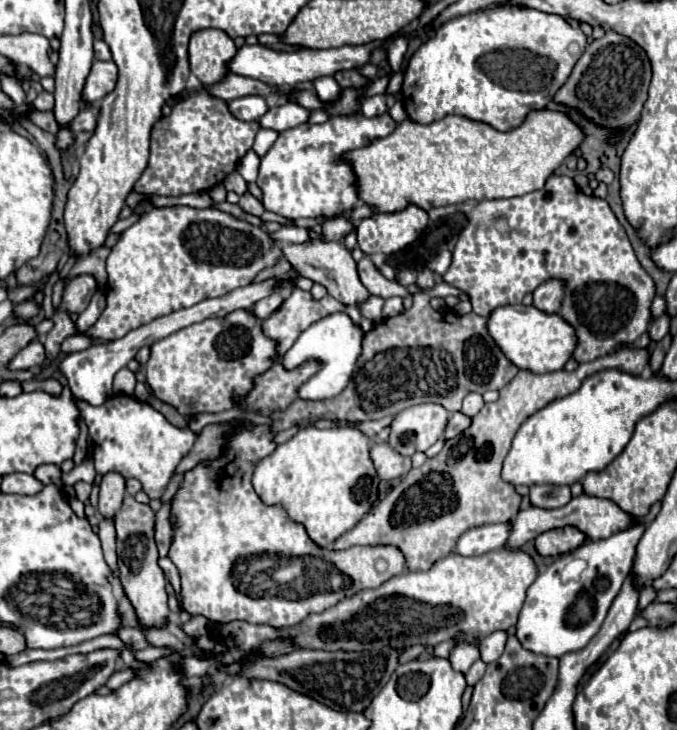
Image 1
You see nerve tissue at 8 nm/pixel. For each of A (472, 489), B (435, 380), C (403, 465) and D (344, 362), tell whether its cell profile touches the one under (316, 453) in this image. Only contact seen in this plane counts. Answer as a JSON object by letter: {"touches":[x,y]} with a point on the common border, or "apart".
{"A":{"touches":[357,523]},"B":{"touches":[347,423]},"C":{"touches":[373,462]},"D":"apart"}

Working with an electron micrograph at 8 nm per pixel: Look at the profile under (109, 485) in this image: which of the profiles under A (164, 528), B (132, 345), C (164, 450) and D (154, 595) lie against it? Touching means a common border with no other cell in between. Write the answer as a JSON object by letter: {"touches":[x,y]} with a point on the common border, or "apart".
{"A":"apart","B":"apart","C":{"touches":[115,472]},"D":{"touches":[119,507]}}

